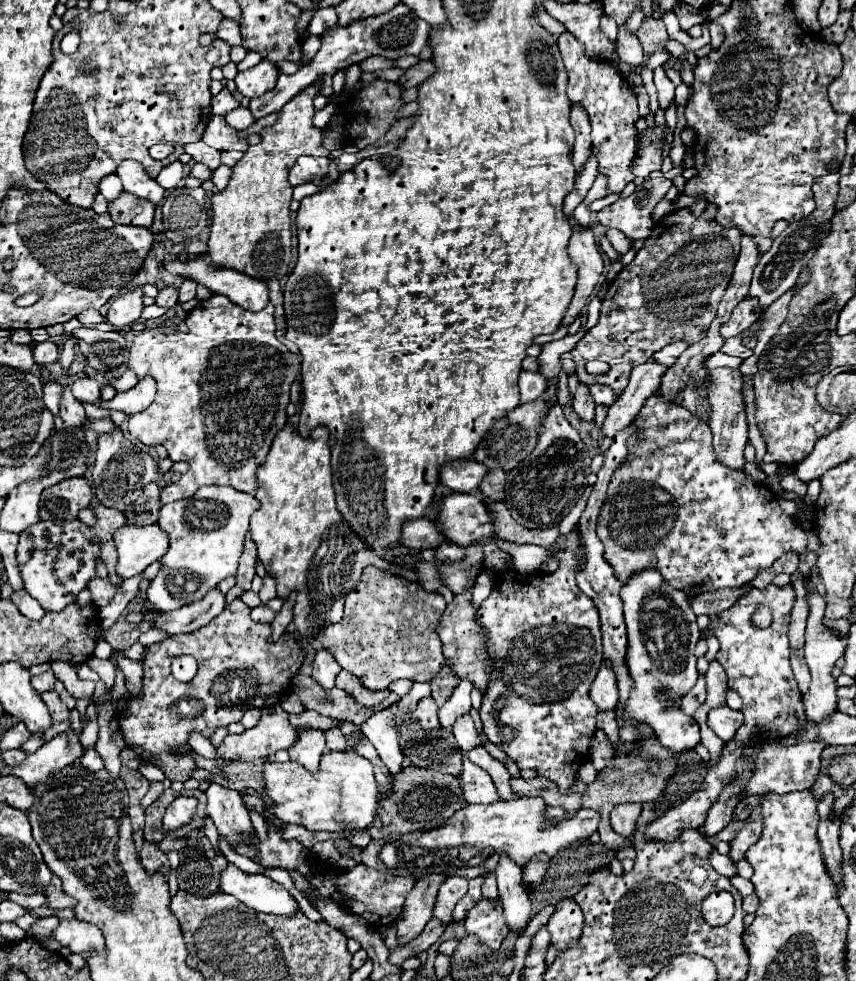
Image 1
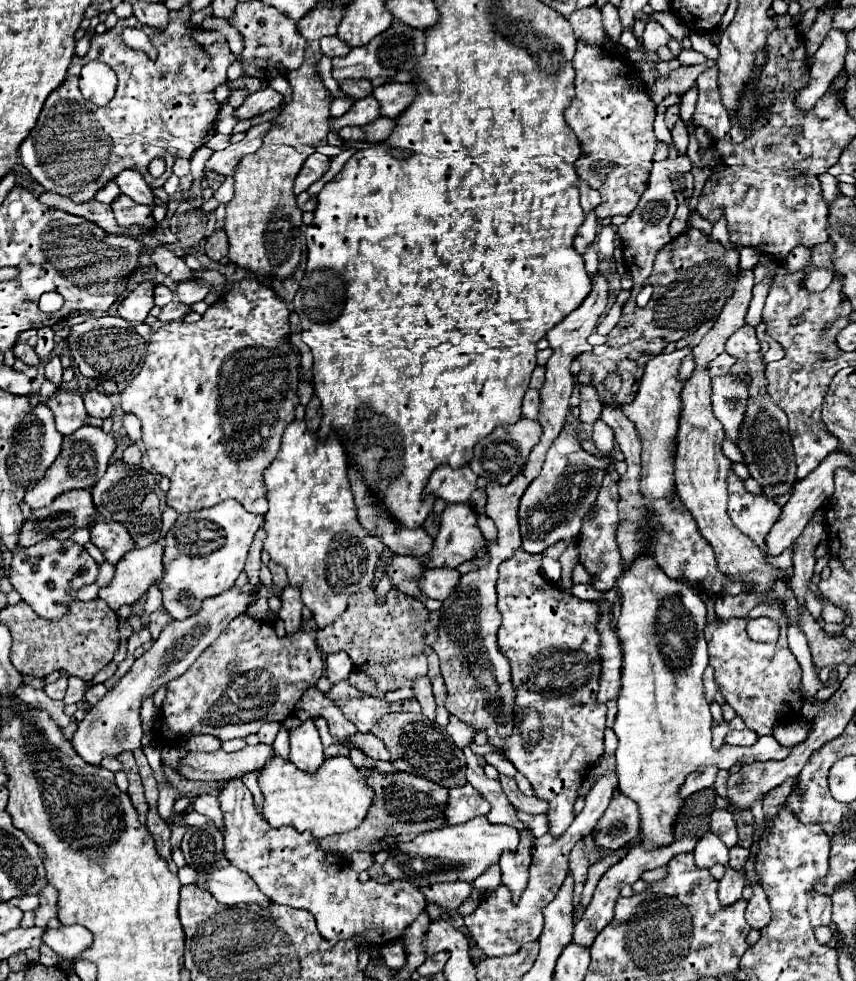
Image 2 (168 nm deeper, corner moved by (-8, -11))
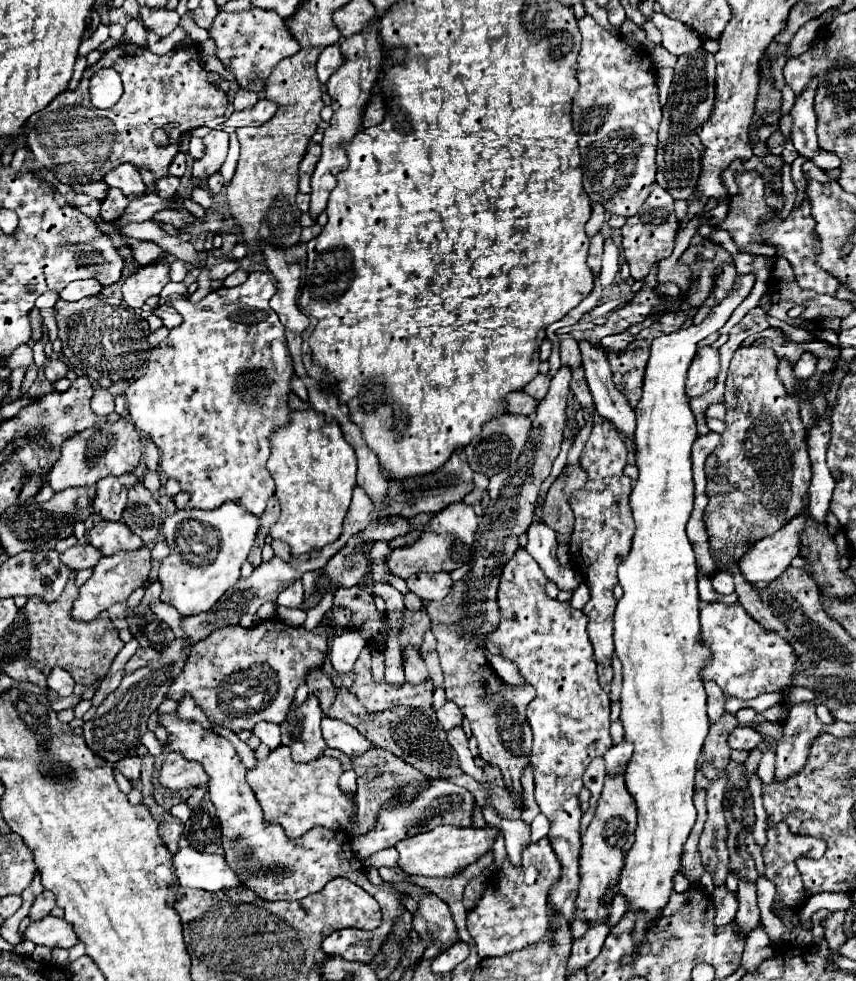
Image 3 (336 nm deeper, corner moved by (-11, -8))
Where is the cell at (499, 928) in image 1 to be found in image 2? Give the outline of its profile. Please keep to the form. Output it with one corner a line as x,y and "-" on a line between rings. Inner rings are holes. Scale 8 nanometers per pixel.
608,773
604,777
600,777
596,781
596,785
590,789
590,793
586,795
586,805
582,809
580,815
576,815
574,823
566,829
564,835
554,837
552,833
546,833
542,837
538,837
534,841
532,847
532,865
530,865
530,881
526,891
522,893
520,901
514,905
510,899
510,891
500,885
490,897
484,897
480,901
480,907
472,913
464,917
464,925
468,927
470,935
474,937
476,945
488,955
488,957
508,957
514,955
524,943
536,941
542,933
542,911
544,907
556,897
558,889
562,887
566,875
568,875
568,857
572,847
586,835
592,833
596,821
600,819
600,815
606,811
610,799
612,799
612,791
618,785
616,781
616,773

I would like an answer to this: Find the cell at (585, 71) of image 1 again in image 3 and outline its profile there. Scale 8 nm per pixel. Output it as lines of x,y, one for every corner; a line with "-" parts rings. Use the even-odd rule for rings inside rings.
591,16
579,20
583,34
581,52
577,58
579,90
573,98
573,128
579,136
583,188
591,202
603,204
611,214
635,216
641,204
647,200
655,184
655,152
657,152
657,128
661,122
659,88
655,84
655,66
647,52
629,46
617,28
603,28

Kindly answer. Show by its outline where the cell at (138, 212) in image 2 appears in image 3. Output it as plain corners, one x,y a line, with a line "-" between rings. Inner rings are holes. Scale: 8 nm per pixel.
109,188
105,200
101,202
103,220
117,220
125,212
127,204
129,204
129,200
127,200
127,196
123,196
123,192
119,192
117,188

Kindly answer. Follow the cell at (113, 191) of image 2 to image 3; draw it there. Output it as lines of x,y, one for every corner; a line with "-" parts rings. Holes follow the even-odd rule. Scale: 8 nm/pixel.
91,182
91,184
73,184
71,186
75,192
85,192
85,194
89,194
89,196
93,196
93,198
99,198
99,200
103,200
105,198
105,194
107,194
107,186
103,184
103,182

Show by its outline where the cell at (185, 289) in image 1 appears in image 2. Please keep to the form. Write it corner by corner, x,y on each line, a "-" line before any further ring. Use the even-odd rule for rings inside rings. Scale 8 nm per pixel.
168,303
168,305
164,305
162,307
162,313
158,315
158,319
162,321
162,323
166,323
166,321
174,321
174,319
184,319
186,317
186,313
190,313
192,311
192,307
190,305
184,305
184,303

